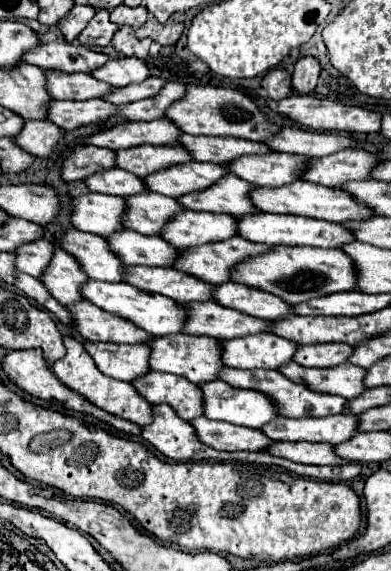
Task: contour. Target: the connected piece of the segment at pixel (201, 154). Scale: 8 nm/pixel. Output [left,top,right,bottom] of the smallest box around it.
[184,134,272,164]

